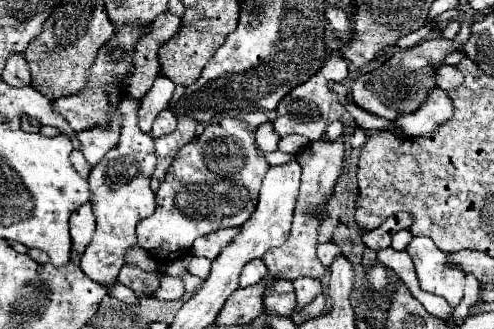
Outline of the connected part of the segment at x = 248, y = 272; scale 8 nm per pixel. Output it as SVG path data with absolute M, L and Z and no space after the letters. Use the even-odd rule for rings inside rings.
M255 258L249 264L245 264L243 270L241 270L241 288L247 288L251 284L257 284L257 282L261 282L267 276L269 274L267 274L265 262L261 258Z

